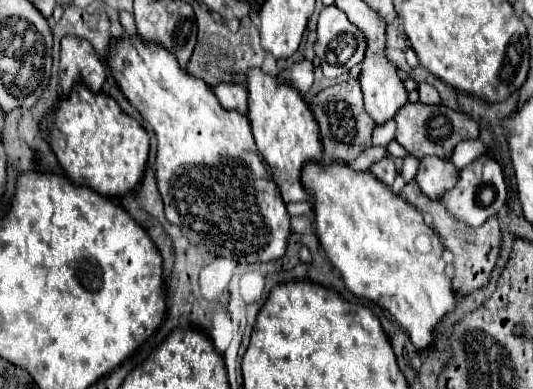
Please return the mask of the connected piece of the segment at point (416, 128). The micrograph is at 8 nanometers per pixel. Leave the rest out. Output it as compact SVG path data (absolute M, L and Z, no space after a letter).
M405 103L397 115L397 143L401 143L407 153L413 157L437 155L437 157L451 157L455 145L465 139L477 139L479 127L473 119L469 119L461 111L453 111L445 105L423 105L423 103Z

